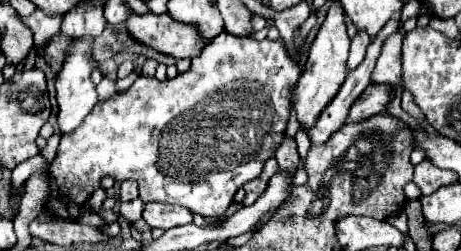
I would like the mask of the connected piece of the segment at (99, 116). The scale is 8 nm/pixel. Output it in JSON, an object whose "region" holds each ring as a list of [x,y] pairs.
{"region":[[[223,32],[193,58],[187,72],[163,82],[141,74],[127,92],[117,92],[97,102],[75,132],[61,136],[57,156],[51,162],[51,192],[45,208],[61,220],[77,220],[85,200],[105,176],[111,176],[115,182],[135,180],[143,202],[179,204],[205,218],[221,218],[231,206],[235,192],[261,174],[265,162],[283,140],[291,90],[299,74],[301,70],[287,54],[281,38],[257,42]]]}

